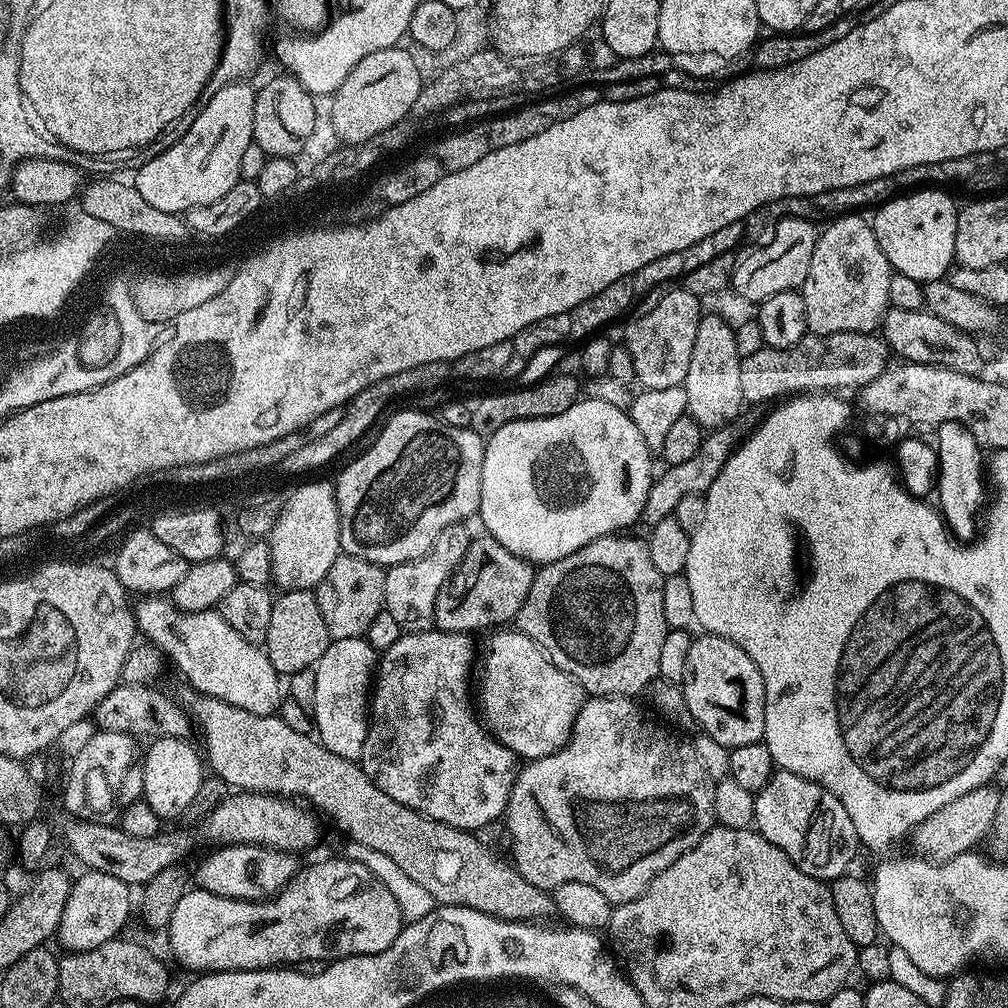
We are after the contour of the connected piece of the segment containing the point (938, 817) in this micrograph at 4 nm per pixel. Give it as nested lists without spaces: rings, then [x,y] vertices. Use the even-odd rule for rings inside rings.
[[[986,783],[978,790],[970,790],[970,794],[962,794],[962,798],[954,798],[954,802],[946,802],[942,810],[934,810],[930,818],[926,818],[916,827],[910,837],[915,851],[921,857],[931,858],[936,862],[952,862],[963,852],[968,852],[980,839],[987,837],[992,831],[994,814],[998,814],[998,802],[1001,789],[992,788],[991,783]]]

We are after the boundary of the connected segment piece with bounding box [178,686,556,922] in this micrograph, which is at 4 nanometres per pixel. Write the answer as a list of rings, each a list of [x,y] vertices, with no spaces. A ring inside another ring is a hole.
[[[184,686],[178,695],[178,703],[188,713],[193,725],[200,728],[200,736],[204,739],[202,756],[207,767],[215,775],[228,784],[229,789],[241,792],[267,792],[285,798],[295,798],[305,805],[311,806],[321,817],[332,820],[332,824],[340,832],[345,832],[351,843],[361,844],[370,850],[378,850],[378,854],[386,854],[402,874],[406,874],[413,882],[418,882],[426,894],[436,899],[437,905],[462,906],[470,910],[478,910],[482,914],[490,914],[499,920],[526,920],[544,922],[555,913],[556,907],[551,895],[545,889],[534,886],[511,863],[499,860],[479,839],[479,835],[464,832],[454,826],[446,826],[437,820],[431,820],[420,812],[402,806],[402,802],[394,802],[390,794],[382,794],[378,786],[360,767],[355,760],[338,758],[338,754],[330,754],[319,739],[298,734],[298,730],[290,730],[279,715],[259,716],[250,714],[250,710],[238,710],[238,706],[230,706],[230,702],[222,702],[213,696],[205,696],[191,686]]]

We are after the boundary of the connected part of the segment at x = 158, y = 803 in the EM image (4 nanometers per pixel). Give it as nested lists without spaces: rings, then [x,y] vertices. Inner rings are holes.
[[[175,736],[155,737],[148,748],[148,753],[142,756],[142,782],[144,783],[143,803],[158,814],[162,822],[179,821],[188,806],[194,802],[194,796],[202,786],[206,777],[206,764],[201,753],[187,739]]]

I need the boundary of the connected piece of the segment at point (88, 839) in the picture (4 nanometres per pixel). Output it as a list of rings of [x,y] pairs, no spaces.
[[[61,814],[50,825],[55,839],[61,840],[84,863],[85,869],[111,874],[113,878],[122,878],[122,882],[129,886],[148,884],[154,874],[179,865],[183,861],[180,859],[192,848],[184,832],[172,832],[169,836],[161,834],[154,838],[134,838],[115,823],[99,824],[93,820],[79,820],[78,817],[67,814]]]

